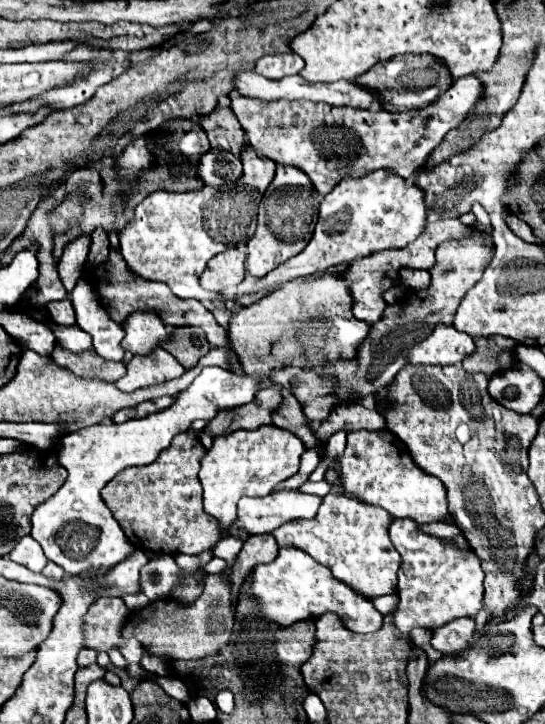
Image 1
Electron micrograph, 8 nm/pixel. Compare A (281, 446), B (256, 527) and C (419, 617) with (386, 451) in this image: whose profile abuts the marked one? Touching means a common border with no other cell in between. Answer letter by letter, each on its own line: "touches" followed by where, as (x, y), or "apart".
A: apart
B: apart
C: touches (407, 518)

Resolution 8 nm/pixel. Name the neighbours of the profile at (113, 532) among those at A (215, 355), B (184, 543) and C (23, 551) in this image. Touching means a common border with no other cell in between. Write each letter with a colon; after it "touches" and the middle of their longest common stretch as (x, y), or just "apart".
A: touches (213, 366)
B: touches (122, 471)
C: touches (40, 546)

